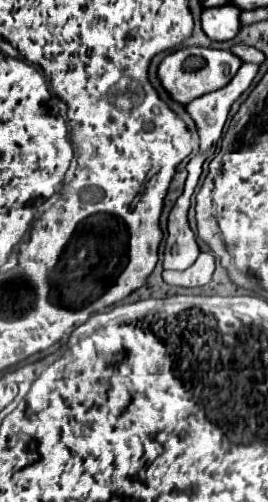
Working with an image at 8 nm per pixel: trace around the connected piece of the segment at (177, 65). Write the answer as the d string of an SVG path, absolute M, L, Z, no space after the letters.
M181 48L171 52L169 56L163 58L163 62L159 64L159 78L163 88L171 94L173 100L181 102L181 104L189 104L191 100L211 92L211 90L219 90L225 84L231 82L231 78L237 74L237 70L241 68L241 58L237 58L235 54L231 54L229 50L215 50L215 48Z

